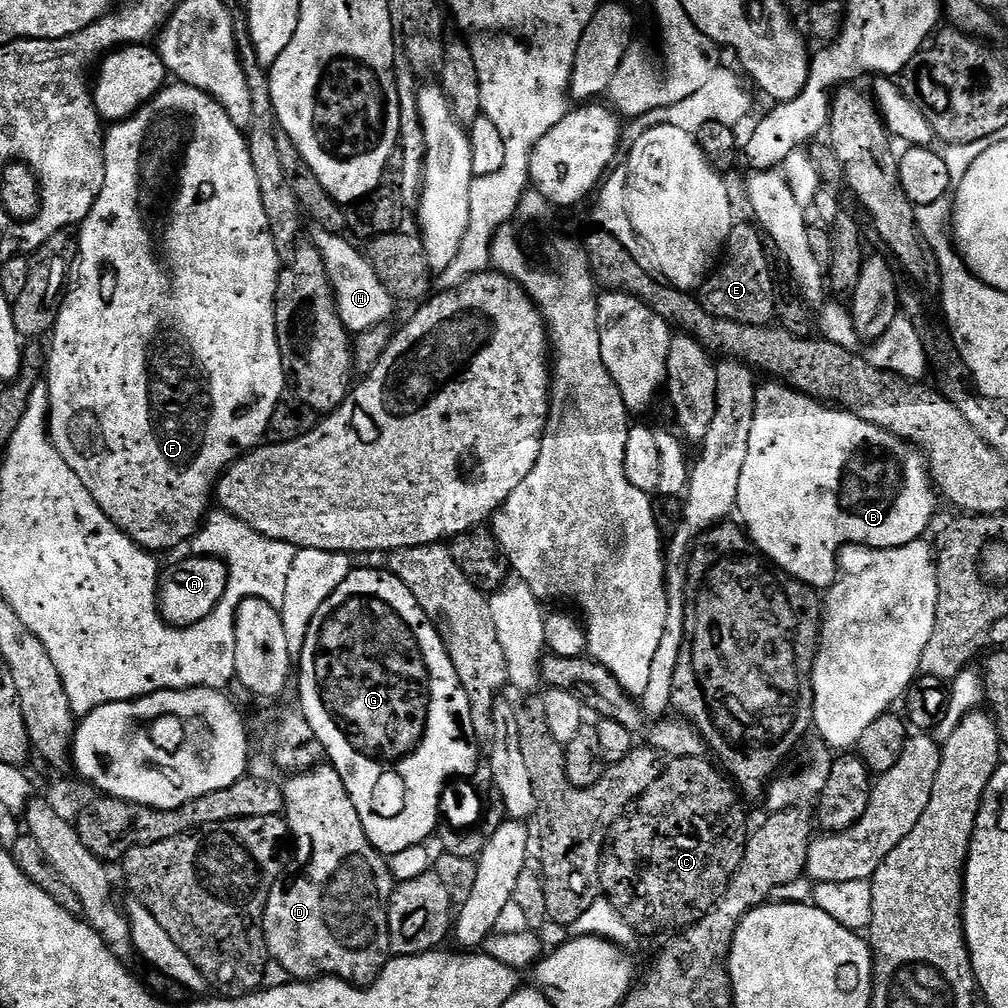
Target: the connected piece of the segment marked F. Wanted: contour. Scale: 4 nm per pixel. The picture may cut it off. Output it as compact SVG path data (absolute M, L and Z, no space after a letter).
M179 82L169 83L160 89L151 100L144 101L127 120L122 120L111 125L112 128L103 133L102 136L102 163L104 166L104 181L100 187L98 198L90 210L88 217L79 225L80 240L78 236L78 255L70 268L70 283L63 293L62 299L58 304L56 313L56 323L53 324L50 333L52 345L48 348L48 377L46 383L48 386L48 438L52 441L53 447L82 478L82 486L90 490L94 502L108 517L122 529L126 535L131 538L140 548L147 548L153 554L161 554L167 548L176 548L180 543L191 541L200 528L202 521L209 515L211 505L214 500L214 485L221 472L236 459L237 456L251 452L265 439L264 435L269 435L272 415L277 406L285 399L284 388L286 392L286 373L282 354L278 346L276 337L276 287L280 277L280 259L278 250L274 246L274 238L270 234L270 226L266 222L266 210L262 210L262 194L258 190L258 174L254 170L254 162L250 162L250 150L245 133L230 122L230 116L222 110L222 106L211 96L202 90L198 90L189 84Z

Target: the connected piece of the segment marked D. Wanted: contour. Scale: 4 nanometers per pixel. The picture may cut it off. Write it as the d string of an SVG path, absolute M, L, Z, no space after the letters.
M317 766L308 769L307 772L298 772L287 777L288 781L283 781L284 811L283 819L286 821L291 839L296 839L296 865L292 868L292 873L285 875L276 881L270 890L266 910L264 911L264 941L268 947L268 955L276 960L279 965L289 972L291 979L296 982L306 980L318 980L326 976L335 976L337 980L344 980L348 984L357 986L367 986L380 977L380 971L388 965L392 943L388 933L388 899L392 897L394 881L392 871L388 868L385 857L380 855L380 851L366 838L366 830L362 826L362 818L358 818L358 810L354 810L354 802L350 802L350 794L342 782L342 778L330 766Z

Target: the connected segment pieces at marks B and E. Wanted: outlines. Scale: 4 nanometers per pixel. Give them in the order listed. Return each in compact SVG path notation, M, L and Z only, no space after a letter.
M783 382L761 383L756 389L756 409L754 410L754 426L750 426L750 450L746 450L746 463L742 466L742 478L738 478L738 498L736 512L746 529L749 540L777 564L783 572L789 572L795 580L800 580L809 588L827 590L836 583L836 551L843 544L869 544L868 548L897 548L921 539L924 531L932 524L932 515L936 512L937 493L934 491L932 477L928 474L928 465L921 453L902 438L874 426L870 422L862 422L852 412L842 408L829 406L811 396L797 392Z
M733 223L714 271L699 285L698 299L706 311L719 319L768 326L776 315L774 279L768 273L765 237L759 227L749 224Z

